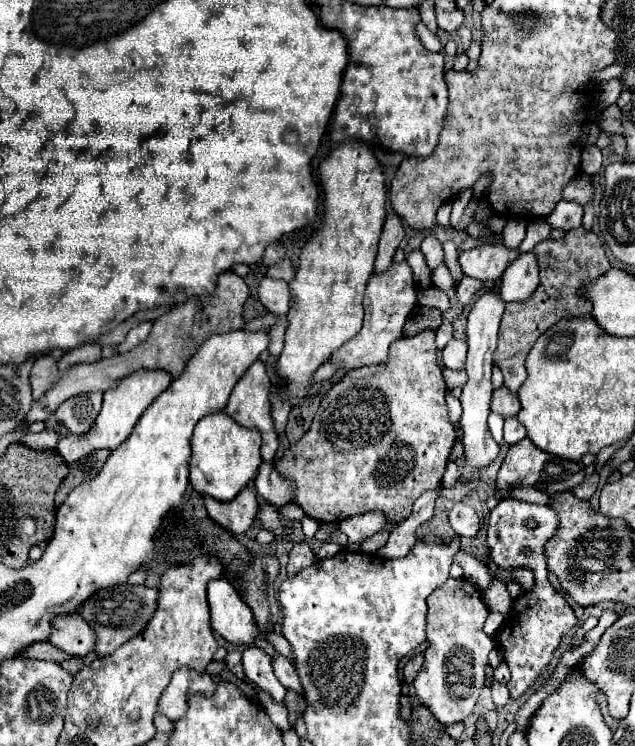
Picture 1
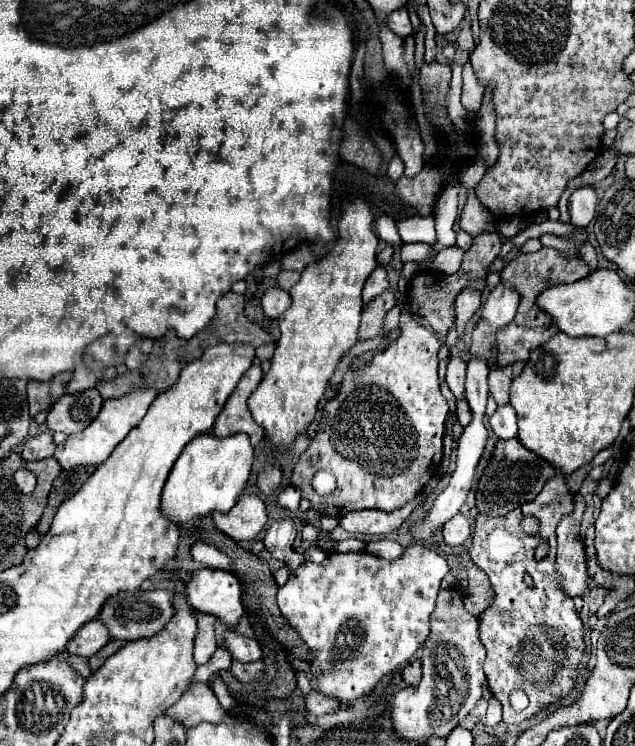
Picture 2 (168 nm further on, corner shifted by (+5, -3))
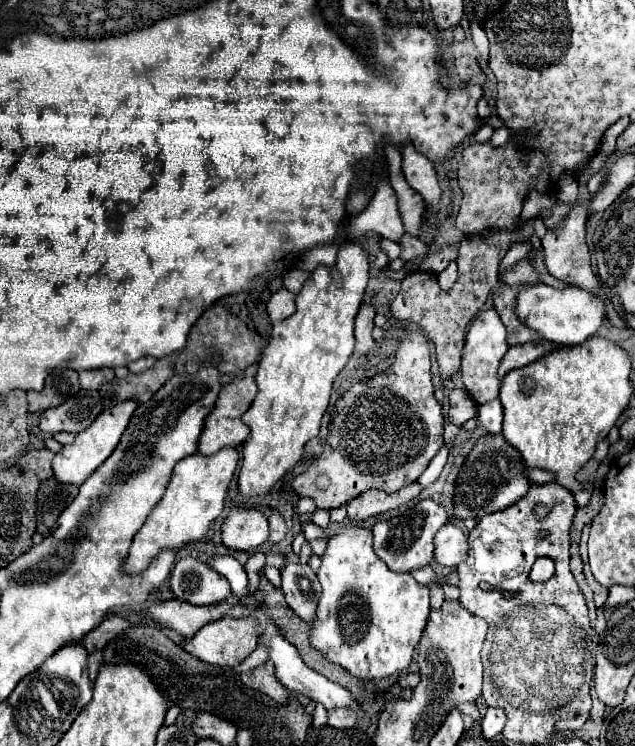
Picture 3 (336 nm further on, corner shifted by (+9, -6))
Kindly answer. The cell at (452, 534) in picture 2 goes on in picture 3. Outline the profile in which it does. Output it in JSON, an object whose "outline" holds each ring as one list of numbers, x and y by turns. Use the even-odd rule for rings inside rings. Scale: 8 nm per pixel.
{"outline":[[446,522,438,530,438,534,434,536,434,546,434,558,442,566,456,568,468,554,468,538,454,522]]}

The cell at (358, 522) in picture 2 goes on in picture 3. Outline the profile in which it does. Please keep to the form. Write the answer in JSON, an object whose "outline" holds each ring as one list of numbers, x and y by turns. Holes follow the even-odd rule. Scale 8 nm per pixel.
{"outline":[[416,482,404,486,402,490,396,490,394,494,386,494,384,490,366,490,366,494,360,494,358,498,348,502,348,518,354,522,362,522,370,516,394,510,410,502,418,494,420,494,420,486]]}

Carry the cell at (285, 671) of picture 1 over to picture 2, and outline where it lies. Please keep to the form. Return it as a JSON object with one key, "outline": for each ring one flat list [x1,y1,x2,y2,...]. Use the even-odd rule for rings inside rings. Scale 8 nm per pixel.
{"outline":[[312,691,310,695,304,695,304,703,306,703,306,711,312,713,312,715,324,715,324,713,340,709,340,703,334,703,334,699,324,697,318,691]]}

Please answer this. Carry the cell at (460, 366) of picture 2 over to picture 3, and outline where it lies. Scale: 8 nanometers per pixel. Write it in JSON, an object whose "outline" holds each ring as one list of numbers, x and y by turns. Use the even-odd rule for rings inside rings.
{"outline":[[454,388,448,396,448,420,456,426,462,426,466,420,476,416,478,404,462,388]]}

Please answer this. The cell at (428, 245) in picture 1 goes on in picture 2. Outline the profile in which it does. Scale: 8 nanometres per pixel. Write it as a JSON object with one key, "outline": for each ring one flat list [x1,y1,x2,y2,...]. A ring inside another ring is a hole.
{"outline":[[446,247,434,255,432,269,438,273,444,273,444,275,454,275,460,269,462,255,464,255,464,251,460,247]]}

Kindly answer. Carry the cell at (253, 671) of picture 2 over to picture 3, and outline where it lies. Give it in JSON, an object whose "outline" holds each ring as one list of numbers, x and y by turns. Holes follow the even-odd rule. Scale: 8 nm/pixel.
{"outline":[[270,660,266,664,258,666,258,668,252,668,250,672,244,672,240,676,240,680,248,688,254,688,254,690,262,692,276,702,284,702,288,698,288,690,282,684,278,684,278,680,274,676,274,664]]}

